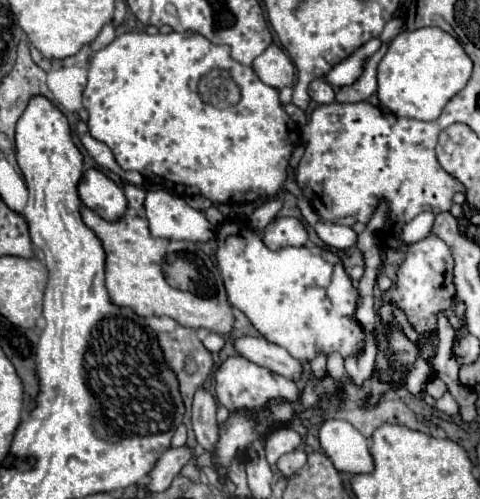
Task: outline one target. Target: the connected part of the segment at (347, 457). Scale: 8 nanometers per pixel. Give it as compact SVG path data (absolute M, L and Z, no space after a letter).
M340 419L324 421L318 439L320 447L324 449L324 453L330 457L330 461L338 471L346 471L352 475L374 471L368 441L348 421Z

